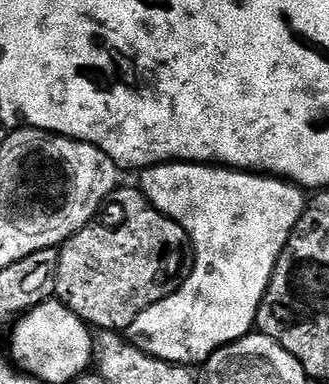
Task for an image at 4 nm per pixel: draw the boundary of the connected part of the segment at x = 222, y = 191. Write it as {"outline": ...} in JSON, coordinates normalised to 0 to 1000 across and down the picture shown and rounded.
{"outline":[[[517,422],[471,427],[426,451],[422,487],[495,555],[568,599],[587,633],[587,701],[574,721],[495,786],[435,807],[386,857],[389,883],[450,927],[565,953],[620,951],[669,906],[772,862],[781,810],[854,654],[909,578],[933,510],[900,479],[815,453],[736,448],[681,432]]]}

